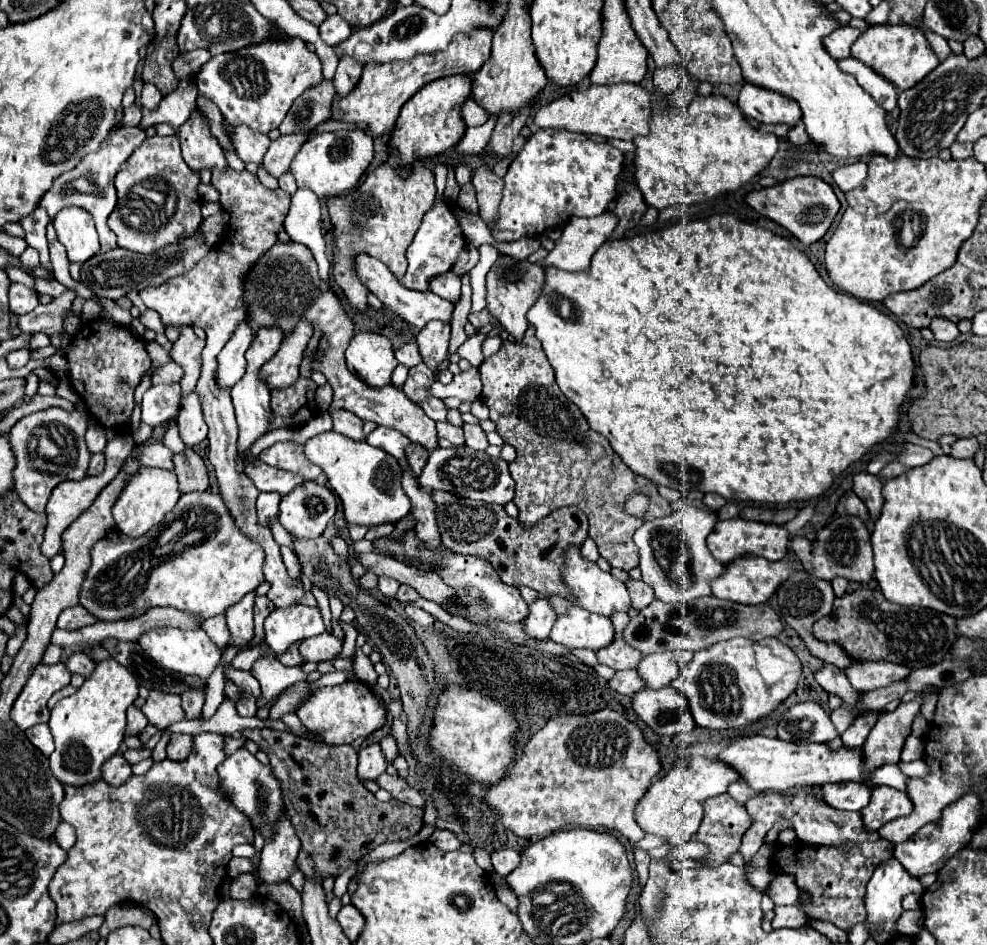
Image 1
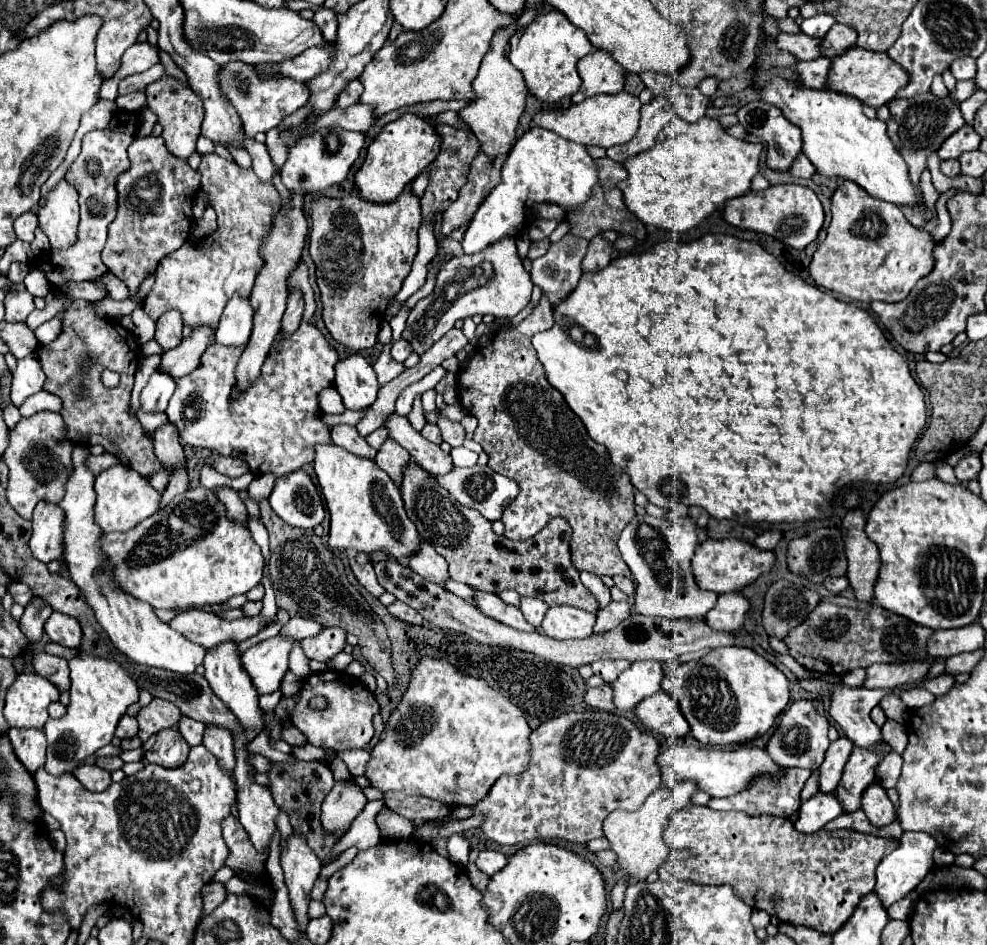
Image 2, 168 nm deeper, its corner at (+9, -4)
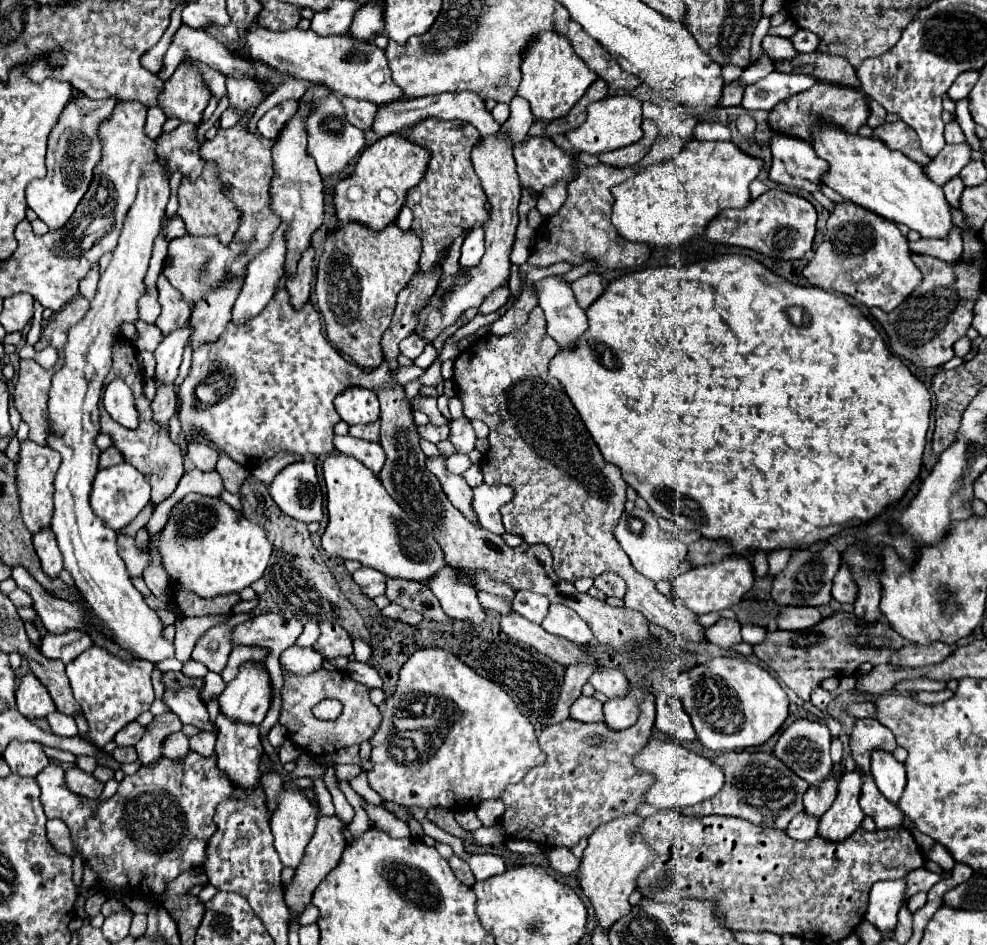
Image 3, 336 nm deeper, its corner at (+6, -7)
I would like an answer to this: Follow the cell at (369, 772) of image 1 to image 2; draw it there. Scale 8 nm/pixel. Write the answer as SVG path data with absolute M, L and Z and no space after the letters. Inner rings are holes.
M352 779L346 783L336 783L322 803L322 829L328 833L348 833L352 821L366 803L368 799Z

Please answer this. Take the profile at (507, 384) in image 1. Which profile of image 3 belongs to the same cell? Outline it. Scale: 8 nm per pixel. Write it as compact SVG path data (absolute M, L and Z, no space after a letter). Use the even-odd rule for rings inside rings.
M541 308L529 314L527 324L519 328L519 334L507 336L483 336L471 344L461 356L455 358L453 380L461 392L461 402L465 416L469 420L483 420L489 426L489 450L481 458L481 470L487 484L509 484L515 490L515 500L501 508L505 530L523 538L529 544L549 544L553 550L553 568L563 580L575 582L579 578L597 578L603 572L615 572L627 582L625 606L641 612L649 622L659 624L673 632L675 636L689 638L693 642L705 640L703 628L697 624L697 616L687 608L665 598L651 580L645 580L629 564L621 544L617 542L613 530L625 510L625 490L627 484L621 470L605 462L601 450L593 442L587 428L581 424L577 410L573 408L569 396L565 394L559 380L547 374L549 360L559 352L557 342L547 334L545 316Z

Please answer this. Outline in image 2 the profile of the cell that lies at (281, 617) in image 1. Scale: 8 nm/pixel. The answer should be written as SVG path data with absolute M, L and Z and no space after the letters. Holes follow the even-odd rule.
M276 635L274 639L262 641L242 653L242 669L254 681L258 695L268 695L280 689L282 677L288 671L288 653L292 649L292 639Z

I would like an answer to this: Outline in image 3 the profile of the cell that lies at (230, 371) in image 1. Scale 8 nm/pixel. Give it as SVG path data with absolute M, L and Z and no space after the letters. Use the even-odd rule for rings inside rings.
M277 228L271 246L261 252L247 268L239 298L233 306L233 324L245 326L267 306L267 302L273 298L273 280L281 276L283 260L285 244L281 244L281 228Z

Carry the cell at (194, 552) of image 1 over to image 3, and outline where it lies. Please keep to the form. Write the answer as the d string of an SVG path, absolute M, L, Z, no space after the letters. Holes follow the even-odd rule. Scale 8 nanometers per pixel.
M187 494L173 508L167 524L147 540L145 550L135 544L135 536L121 532L117 534L117 548L131 578L143 576L143 570L153 558L151 550L155 548L163 558L163 568L171 586L201 598L215 598L245 590L263 576L271 556L271 544L267 542L261 526L253 526L221 498L203 494Z

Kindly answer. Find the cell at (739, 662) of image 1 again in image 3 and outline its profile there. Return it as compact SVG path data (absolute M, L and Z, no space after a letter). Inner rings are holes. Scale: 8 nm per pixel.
M725 656L703 662L673 680L673 694L681 698L699 742L713 752L745 750L767 742L787 718L787 694L765 668L751 658Z

